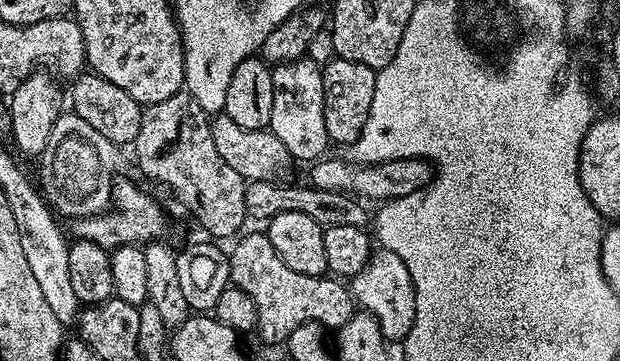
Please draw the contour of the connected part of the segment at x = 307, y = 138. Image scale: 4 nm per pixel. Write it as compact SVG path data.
M309 57L294 62L283 62L272 67L275 104L271 108L268 129L287 148L290 157L297 162L312 164L326 157L331 143L327 136L327 124L323 120L322 67Z

